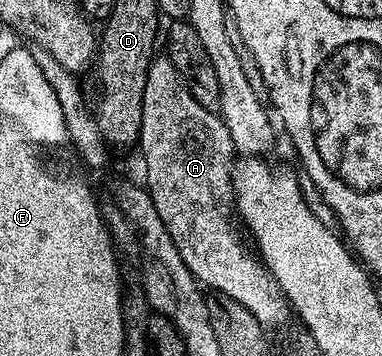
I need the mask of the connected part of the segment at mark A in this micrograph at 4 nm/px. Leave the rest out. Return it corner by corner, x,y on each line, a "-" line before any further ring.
167,56
154,57
147,72
139,151
146,161
145,186
150,198
196,281
243,304
262,327
285,322
289,314
291,318
291,307
279,284
260,257
241,243
242,231
235,221
235,149
231,132
220,113
203,108
191,96

